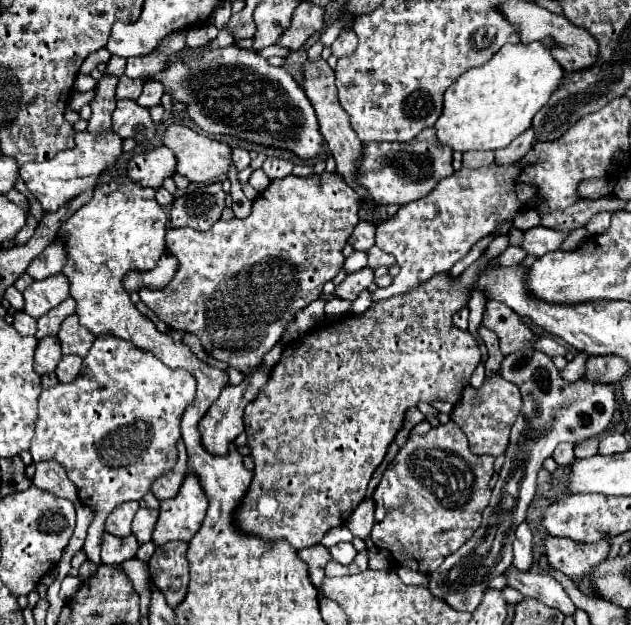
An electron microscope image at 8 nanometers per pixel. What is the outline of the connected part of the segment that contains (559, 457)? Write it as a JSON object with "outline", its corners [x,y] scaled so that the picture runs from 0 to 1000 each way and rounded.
{"outline":[[[891,709],[878,718],[875,725],[875,734],[884,741],[884,744],[900,744],[906,734],[910,734],[910,722],[906,722],[906,712],[903,709]]]}

